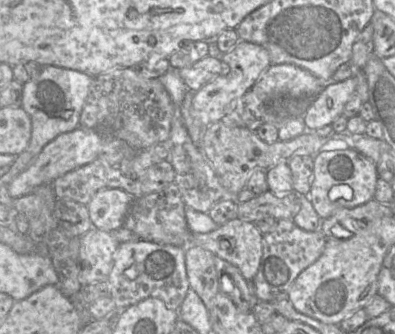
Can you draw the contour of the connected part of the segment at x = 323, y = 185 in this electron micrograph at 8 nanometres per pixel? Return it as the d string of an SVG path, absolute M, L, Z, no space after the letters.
M353 149L318 152L308 198L321 219L330 217L343 208L354 208L374 199L379 176L376 164Z

